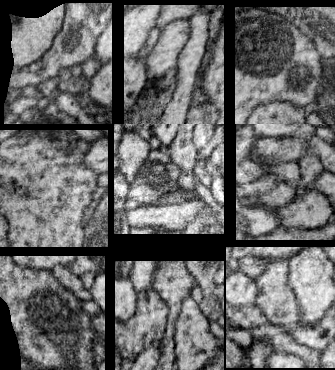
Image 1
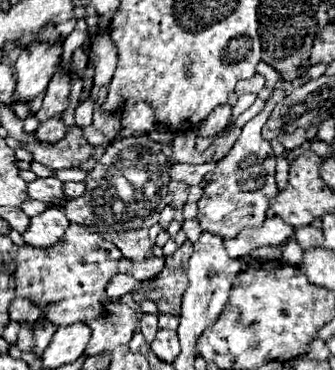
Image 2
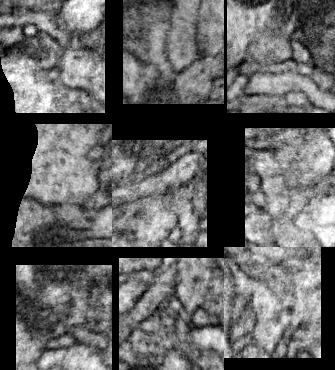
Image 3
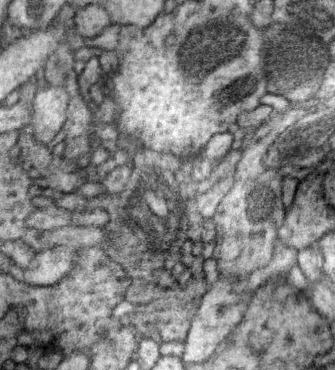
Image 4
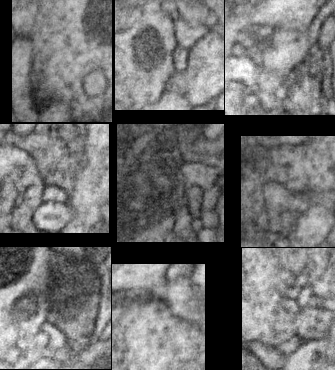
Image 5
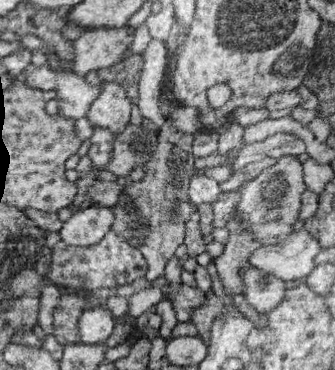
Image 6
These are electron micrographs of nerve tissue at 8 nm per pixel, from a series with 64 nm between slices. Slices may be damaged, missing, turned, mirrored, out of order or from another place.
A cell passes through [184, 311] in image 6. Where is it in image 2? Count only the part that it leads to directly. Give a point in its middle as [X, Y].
[143, 271]

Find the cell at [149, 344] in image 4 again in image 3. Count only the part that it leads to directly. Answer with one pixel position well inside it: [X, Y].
[195, 274]

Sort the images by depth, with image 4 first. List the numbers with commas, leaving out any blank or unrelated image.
4, 2, 5, 6, 3, 1

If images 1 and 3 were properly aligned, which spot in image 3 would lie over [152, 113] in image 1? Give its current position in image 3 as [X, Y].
[148, 20]

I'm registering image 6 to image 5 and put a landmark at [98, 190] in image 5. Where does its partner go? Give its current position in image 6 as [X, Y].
[228, 326]

